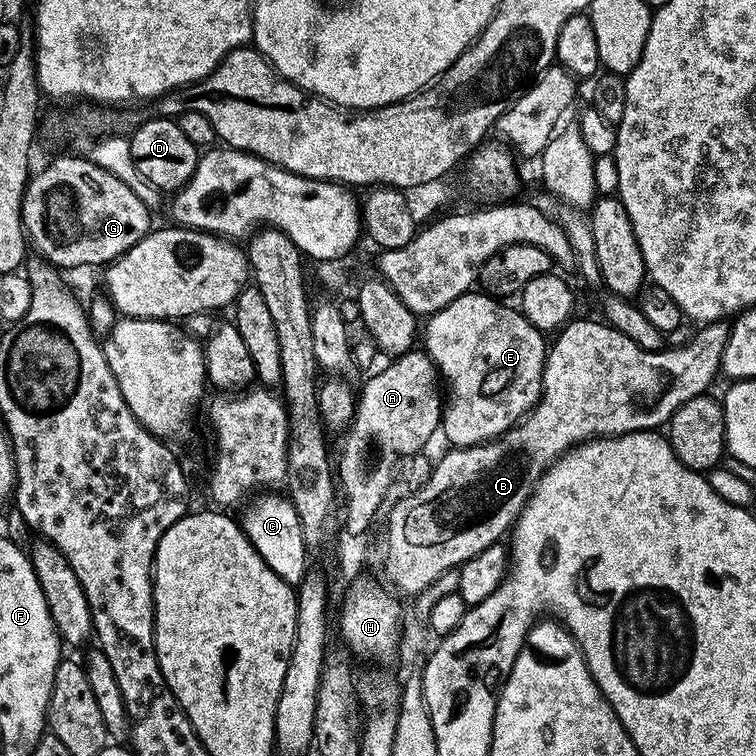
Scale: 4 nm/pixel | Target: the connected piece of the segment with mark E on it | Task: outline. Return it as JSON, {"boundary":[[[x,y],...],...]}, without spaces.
{"boundary":[[[469,290],[427,317],[428,329],[422,332],[423,347],[435,362],[439,375],[448,379],[446,403],[442,408],[442,436],[444,432],[449,445],[457,448],[469,448],[472,444],[496,439],[520,423],[540,399],[546,359],[545,337],[524,317],[523,312],[515,307],[507,308],[504,304],[507,303],[483,291]]]}

